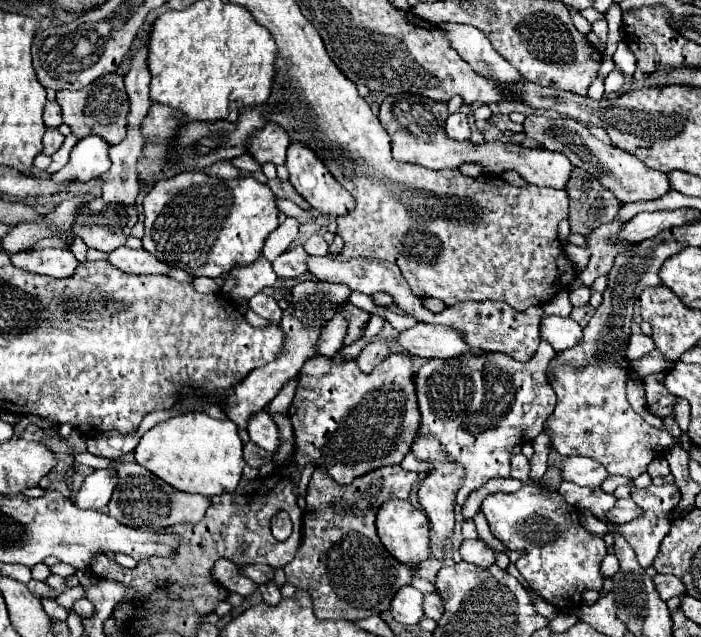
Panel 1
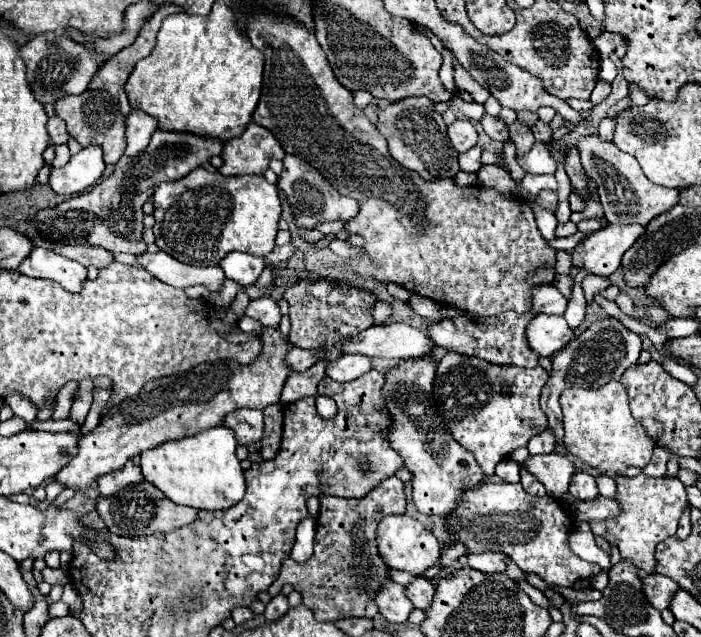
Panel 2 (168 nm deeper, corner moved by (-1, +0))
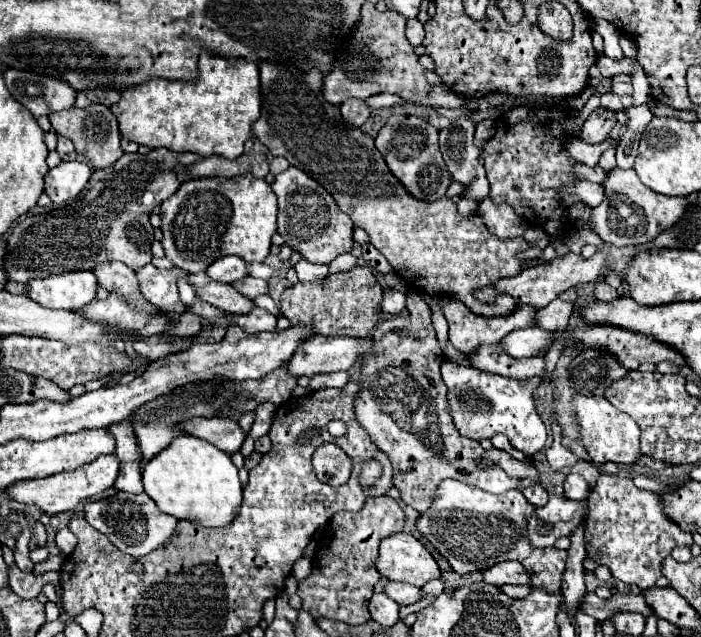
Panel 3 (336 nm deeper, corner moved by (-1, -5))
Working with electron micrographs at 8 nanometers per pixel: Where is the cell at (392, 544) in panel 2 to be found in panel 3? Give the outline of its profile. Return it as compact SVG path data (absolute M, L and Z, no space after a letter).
M395 533L381 541L377 569L391 581L411 583L419 587L431 579L441 577L433 555L411 533Z

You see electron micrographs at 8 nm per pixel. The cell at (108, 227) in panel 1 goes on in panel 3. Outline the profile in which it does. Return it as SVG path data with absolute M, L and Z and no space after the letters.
M165 147L153 149L151 155L125 153L121 159L117 159L109 177L93 183L91 189L81 199L49 213L25 217L7 239L5 269L9 279L29 281L31 277L45 277L47 273L83 271L103 261L121 261L131 269L139 269L151 263L153 227L149 225L149 213L179 189L179 179L173 171L177 165L179 165L179 153Z

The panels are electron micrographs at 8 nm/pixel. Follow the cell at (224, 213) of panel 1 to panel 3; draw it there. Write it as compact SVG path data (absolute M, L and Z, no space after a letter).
M241 175L233 179L219 179L219 177L199 177L181 183L177 193L173 193L167 201L159 205L161 217L161 231L163 239L161 245L165 249L165 257L175 265L189 273L205 271L213 261L225 255L237 255L247 263L265 261L271 249L271 237L277 232L277 197L271 185L265 179L255 179L253 175Z

